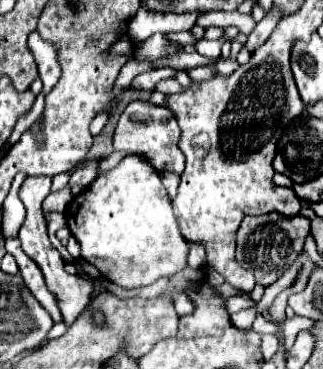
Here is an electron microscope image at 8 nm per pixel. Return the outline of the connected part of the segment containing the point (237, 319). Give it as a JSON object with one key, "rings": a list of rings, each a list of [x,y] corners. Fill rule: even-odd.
{"rings":[[[253,309],[239,311],[230,315],[231,323],[239,329],[249,329],[256,312]]]}

